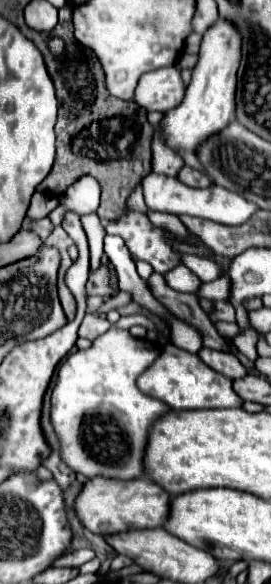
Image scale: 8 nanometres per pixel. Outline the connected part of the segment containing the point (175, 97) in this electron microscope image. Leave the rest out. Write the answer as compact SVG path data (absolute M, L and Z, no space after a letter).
M165 66L141 76L135 90L135 102L147 110L167 112L183 100L185 84L179 66Z

